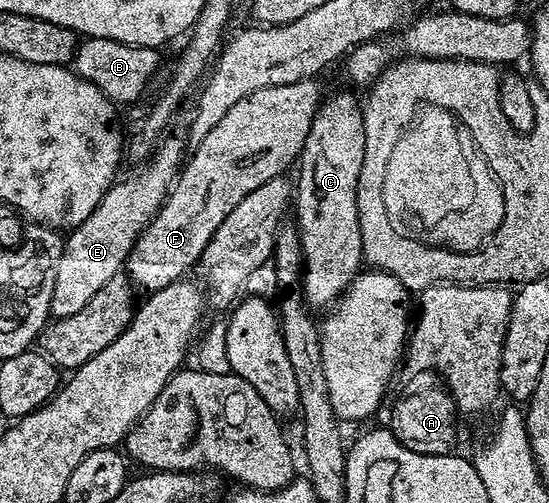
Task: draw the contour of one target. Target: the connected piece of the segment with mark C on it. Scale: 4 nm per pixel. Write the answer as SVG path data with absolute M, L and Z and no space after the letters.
M338 91L319 102L296 167L298 183L296 179L296 198L292 207L295 212L298 210L296 226L302 246L300 290L314 309L329 308L341 299L342 292L364 267L358 182L360 169L366 166L366 121L363 104L353 95L355 92L350 91Z

